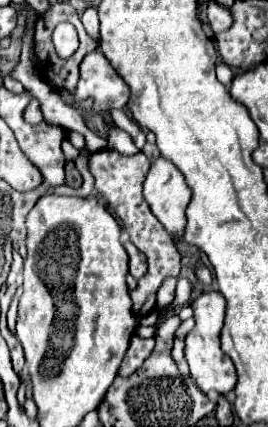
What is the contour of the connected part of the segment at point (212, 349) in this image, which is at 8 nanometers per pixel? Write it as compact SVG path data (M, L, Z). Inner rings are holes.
M206 291L206 293L202 293L200 297L196 297L192 301L196 325L186 335L184 353L186 353L186 361L190 365L190 375L192 375L192 379L196 381L196 385L202 393L208 393L208 391L214 389L220 395L226 395L236 385L234 363L220 349L220 331L222 331L222 325L224 325L224 307L226 307L226 299L218 291Z

